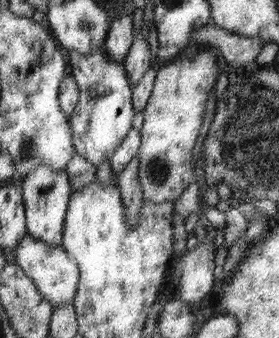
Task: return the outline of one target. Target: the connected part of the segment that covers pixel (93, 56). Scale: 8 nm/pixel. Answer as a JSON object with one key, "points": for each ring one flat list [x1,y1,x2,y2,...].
{"points":[[106,45,93,51,90,55,82,55,77,51,68,51,70,57,70,73,78,82,81,95,78,106,74,113,70,115,71,128,73,131,73,141,77,153,83,155,94,167,98,167,102,161,112,159,112,156,118,151,118,148,134,127,132,127,132,119,134,119,135,105,133,104,133,85,130,83,126,75,125,65,112,61,106,51]]}

